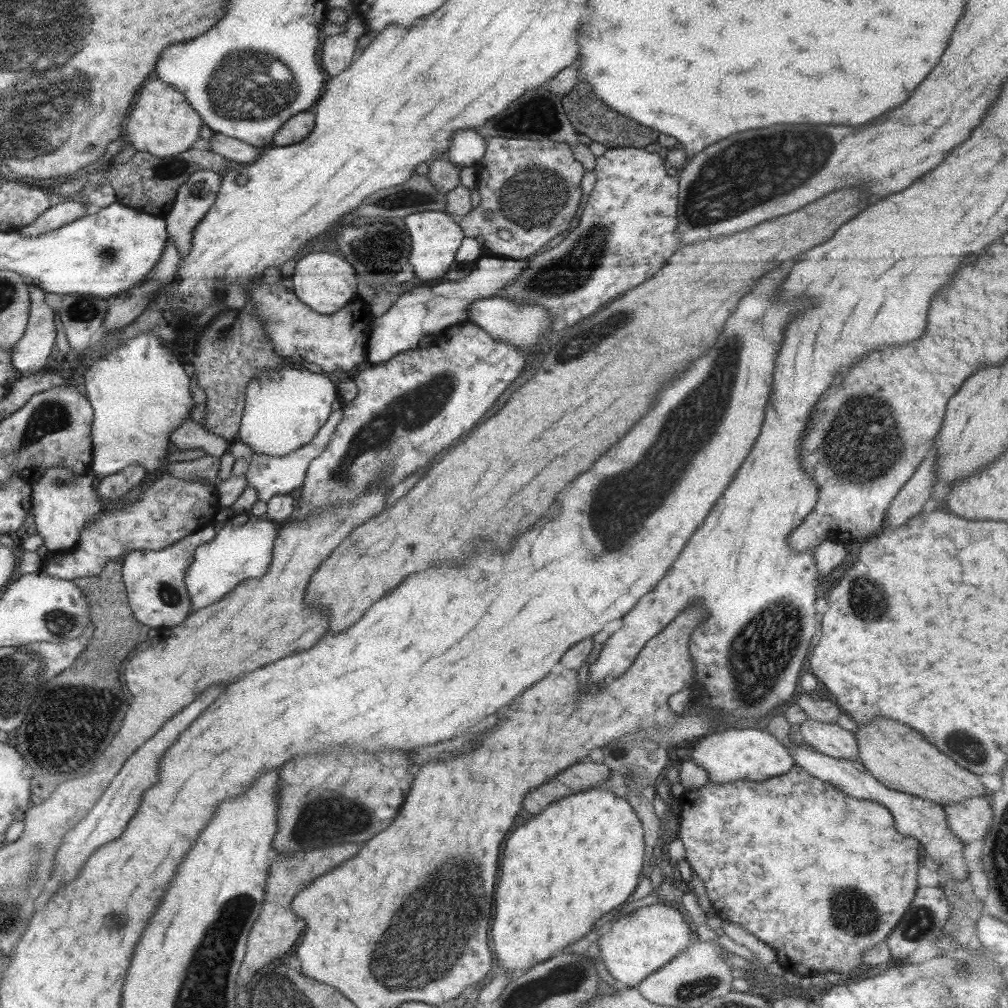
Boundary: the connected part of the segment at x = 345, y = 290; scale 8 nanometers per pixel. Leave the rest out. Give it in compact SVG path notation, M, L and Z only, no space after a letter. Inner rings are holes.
M314 252L301 258L291 278L294 282L293 294L320 314L332 314L356 298L356 284L360 282L357 272L346 260L328 252Z

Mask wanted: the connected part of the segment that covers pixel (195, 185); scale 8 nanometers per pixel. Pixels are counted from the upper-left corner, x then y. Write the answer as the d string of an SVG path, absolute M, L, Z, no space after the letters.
M198 170L182 183L177 190L173 207L164 219L168 236L174 240L174 246L176 246L181 259L190 254L194 226L198 226L198 222L204 218L206 212L210 210L210 206L214 204L216 194L220 190L221 178L220 174L216 174L214 170Z

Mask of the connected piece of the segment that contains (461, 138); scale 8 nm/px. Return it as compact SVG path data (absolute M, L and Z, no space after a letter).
M462 129L450 137L450 145L443 158L458 167L473 166L486 152L486 140L475 129Z

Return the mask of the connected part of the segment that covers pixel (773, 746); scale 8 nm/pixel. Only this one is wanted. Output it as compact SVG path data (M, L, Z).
M753 727L727 728L700 738L692 752L692 760L709 774L709 783L723 784L747 780L762 782L768 778L787 774L794 766L789 750L766 730Z

